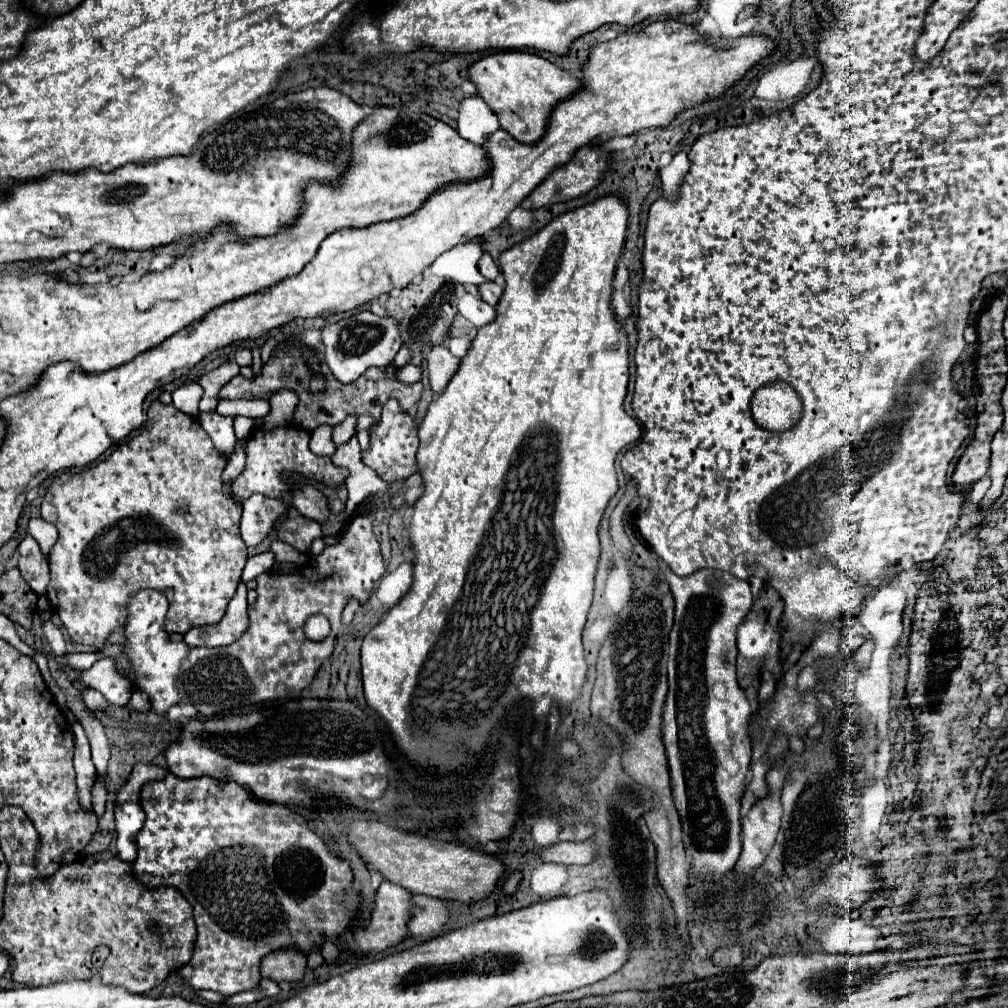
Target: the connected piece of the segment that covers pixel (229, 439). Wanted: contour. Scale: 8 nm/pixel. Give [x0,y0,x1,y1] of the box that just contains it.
[198,413,236,459]

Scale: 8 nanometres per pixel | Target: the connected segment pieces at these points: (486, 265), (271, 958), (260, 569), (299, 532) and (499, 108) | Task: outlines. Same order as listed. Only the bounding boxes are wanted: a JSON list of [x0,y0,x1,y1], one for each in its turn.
[[478,253,500,281],[262,951,306,983],[242,551,275,583],[278,515,322,551],[468,51,582,145]]

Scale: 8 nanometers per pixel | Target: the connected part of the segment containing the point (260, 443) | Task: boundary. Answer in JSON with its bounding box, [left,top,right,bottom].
[232,425,348,501]

